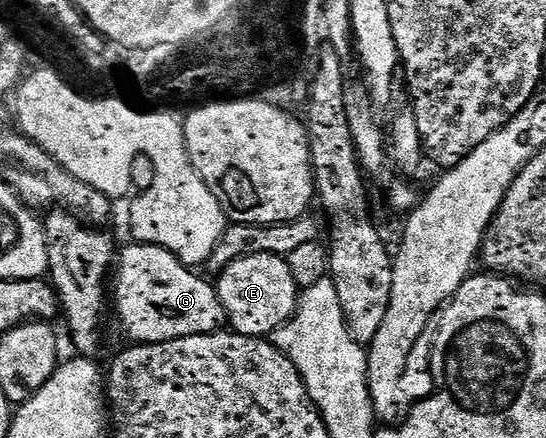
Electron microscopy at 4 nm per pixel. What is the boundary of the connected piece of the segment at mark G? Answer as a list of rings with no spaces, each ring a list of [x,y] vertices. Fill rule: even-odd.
[[[131,242],[127,249],[117,256],[117,271],[113,276],[113,308],[119,311],[119,320],[127,331],[128,341],[135,344],[160,344],[186,336],[200,336],[220,331],[227,319],[227,312],[219,297],[216,285],[199,276],[194,276],[170,248],[156,244]]]

